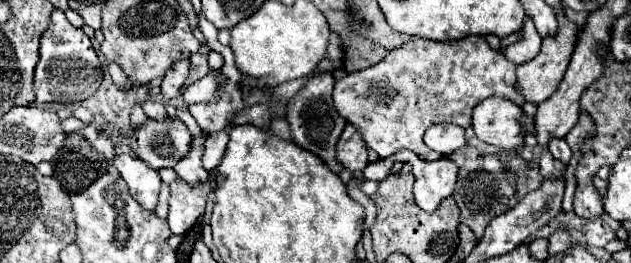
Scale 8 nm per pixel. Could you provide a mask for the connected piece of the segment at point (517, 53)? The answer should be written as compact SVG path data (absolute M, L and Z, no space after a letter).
M527 17L525 25L521 27L519 41L509 45L503 53L509 61L513 61L515 65L521 65L521 63L527 63L529 59L537 57L539 49L541 49L541 35L537 33L537 29L533 25L533 19Z

